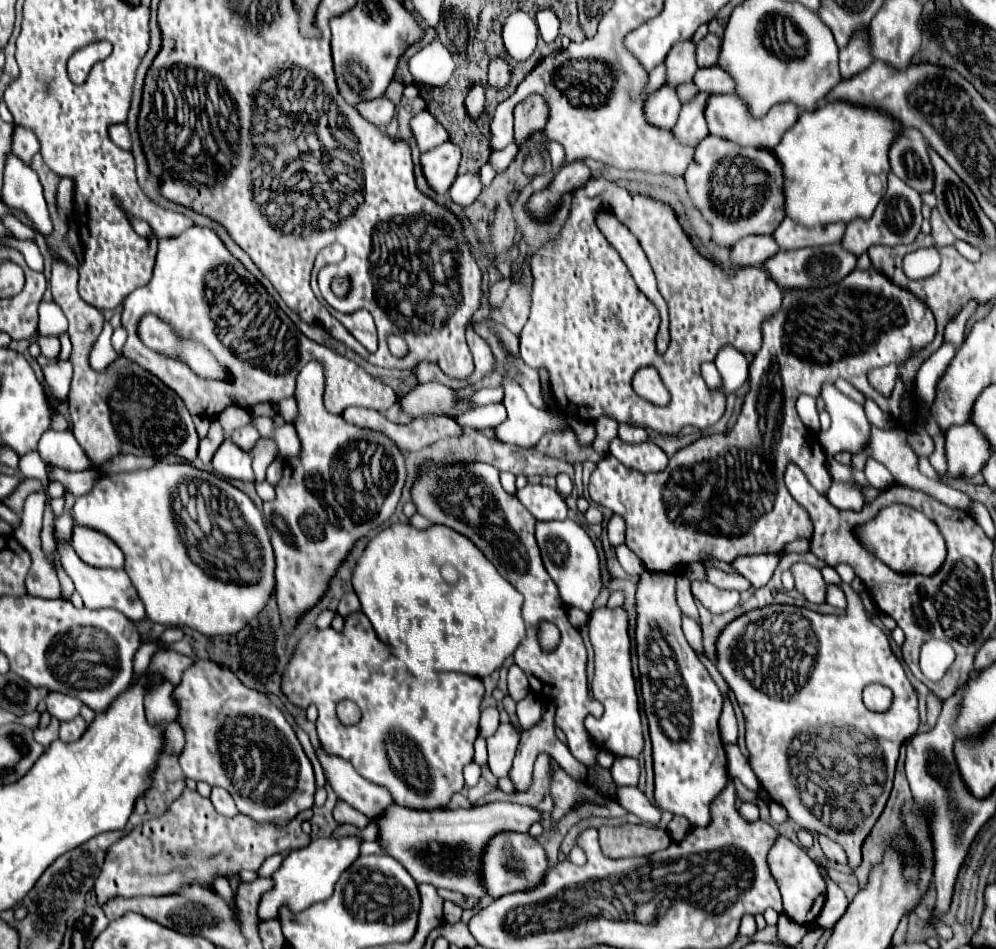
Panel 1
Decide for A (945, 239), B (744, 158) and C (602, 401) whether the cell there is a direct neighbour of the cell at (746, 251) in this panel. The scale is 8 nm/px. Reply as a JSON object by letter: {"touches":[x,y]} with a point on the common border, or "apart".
{"A":"apart","B":{"touches":[751,234]},"C":{"touches":[747,266]}}

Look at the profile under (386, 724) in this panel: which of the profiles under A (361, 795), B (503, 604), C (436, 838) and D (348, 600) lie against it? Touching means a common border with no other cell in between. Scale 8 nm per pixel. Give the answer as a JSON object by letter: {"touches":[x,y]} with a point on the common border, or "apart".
{"A":{"touches":[359,773]},"B":{"touches":[378,637]},"C":{"touches":[419,809]},"D":{"touches":[351,612]}}

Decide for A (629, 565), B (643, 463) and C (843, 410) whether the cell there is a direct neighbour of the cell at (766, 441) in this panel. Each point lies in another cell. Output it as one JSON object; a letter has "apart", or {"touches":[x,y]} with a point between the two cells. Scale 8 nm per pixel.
{"A":{"touches":[635,555]},"B":{"touches":[635,470]},"C":{"touches":[820,446]}}

